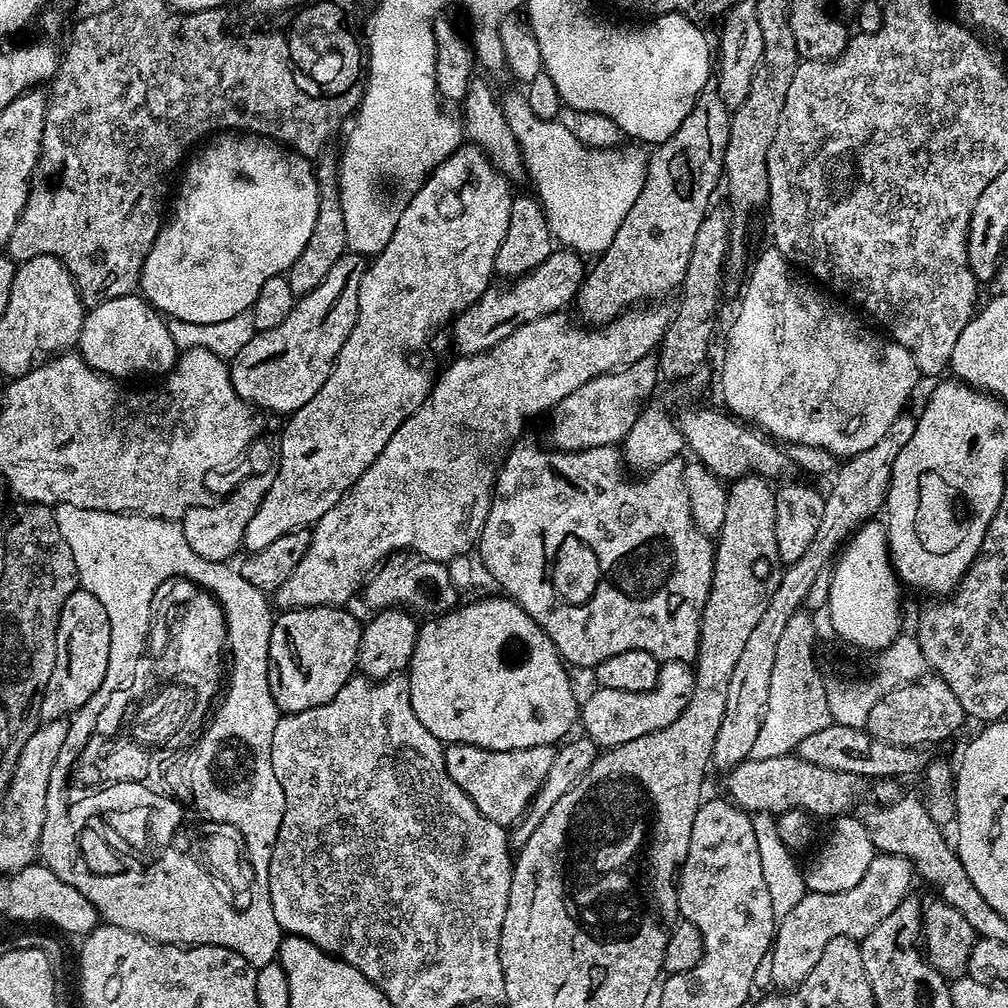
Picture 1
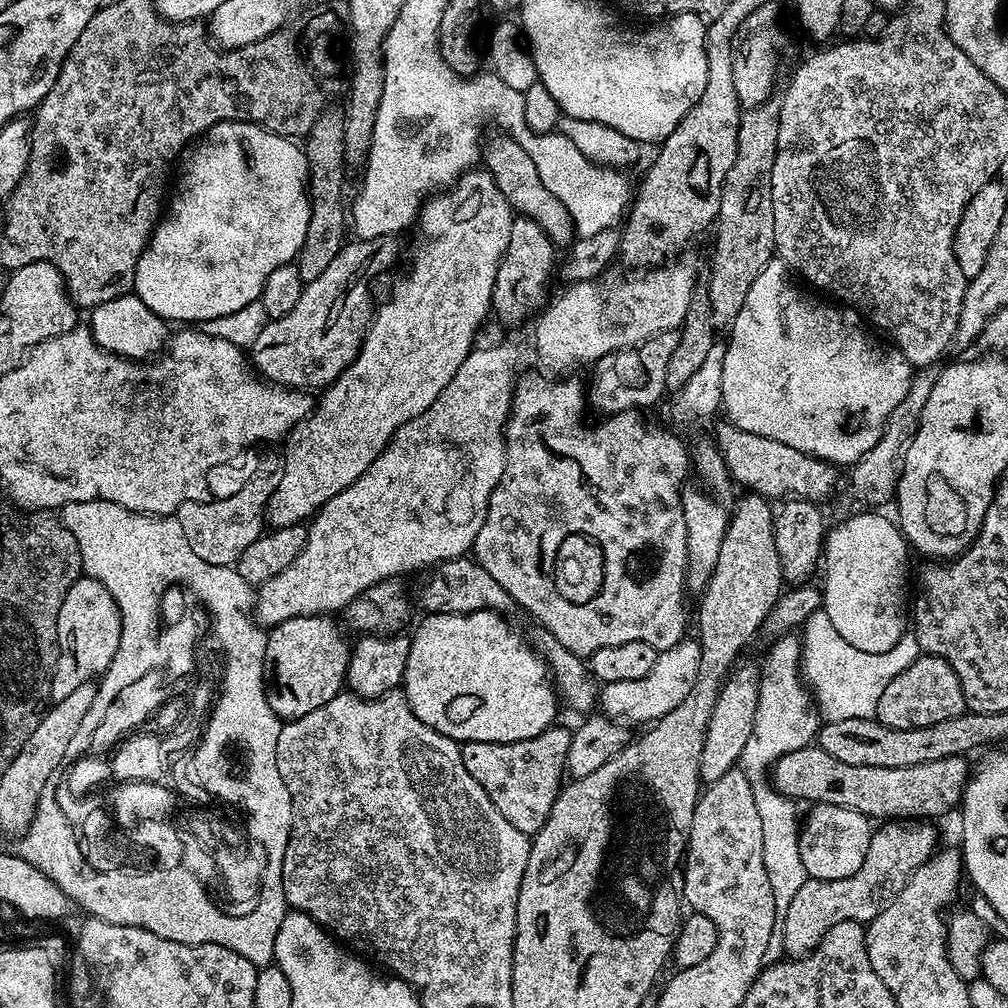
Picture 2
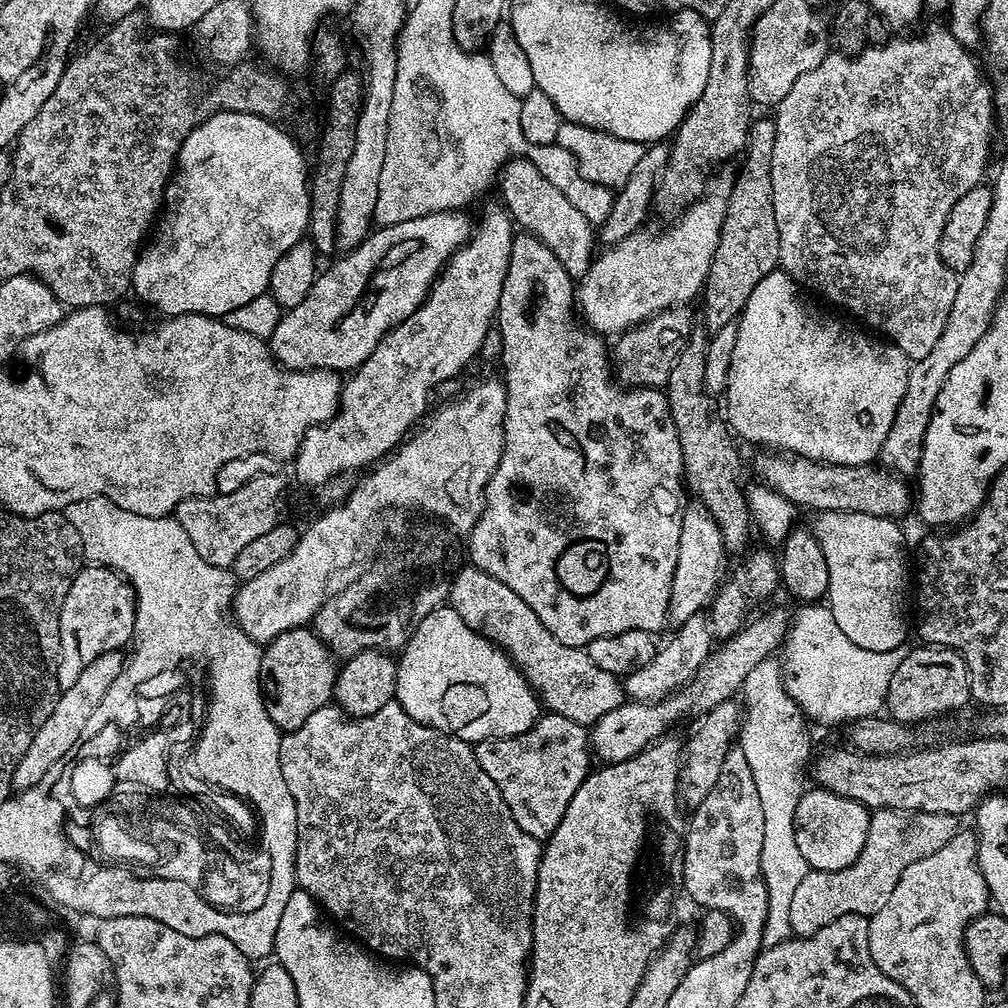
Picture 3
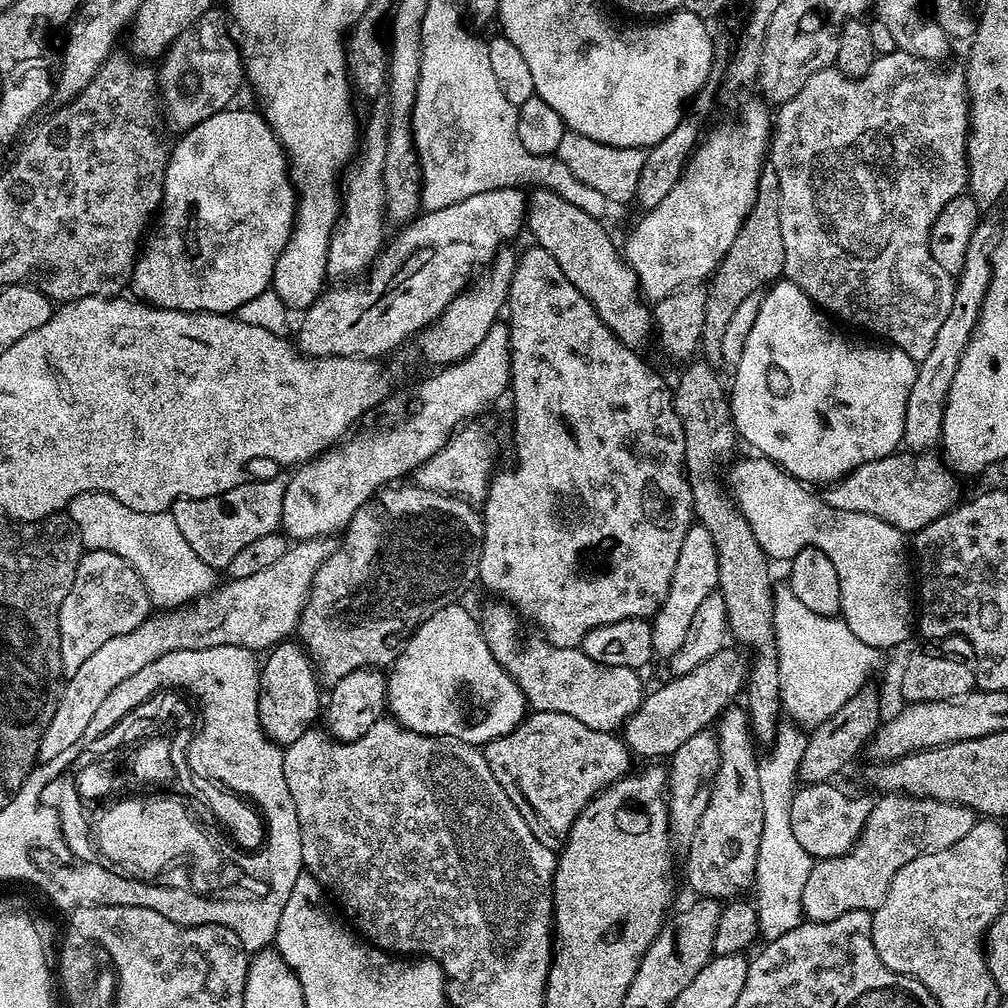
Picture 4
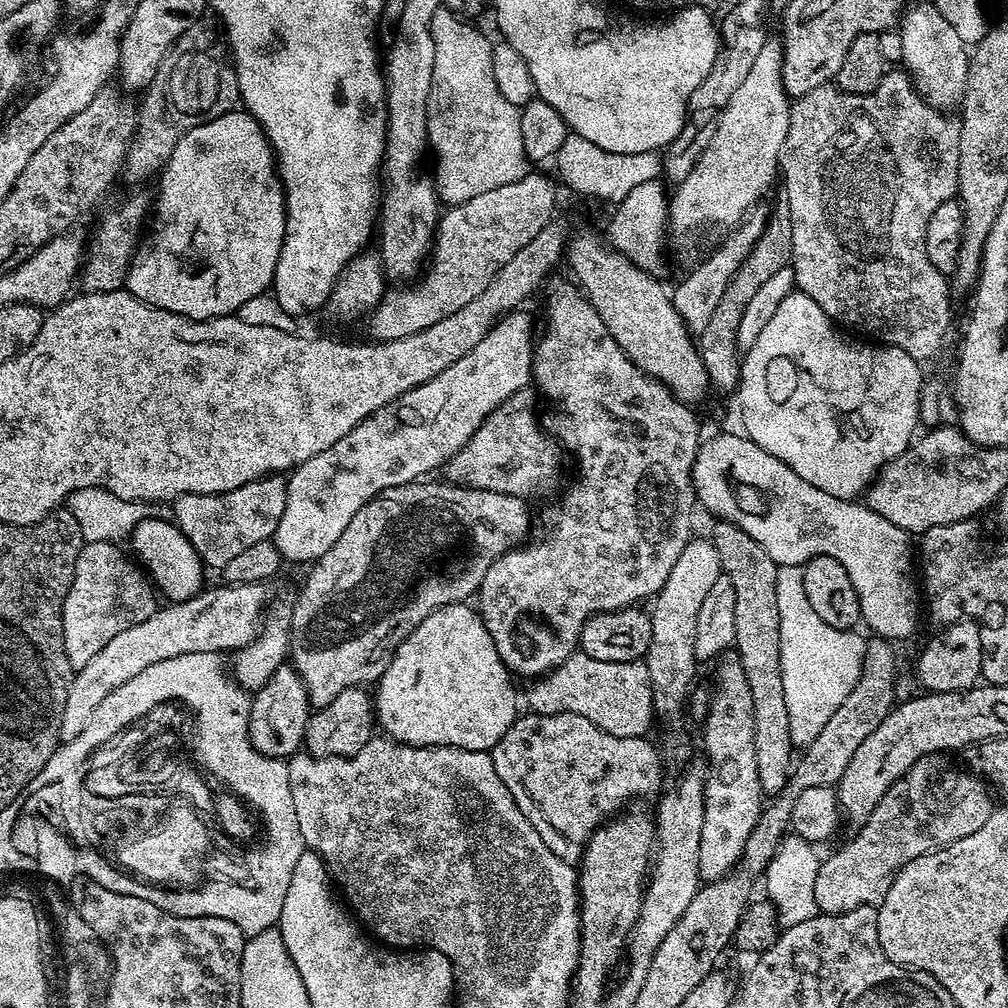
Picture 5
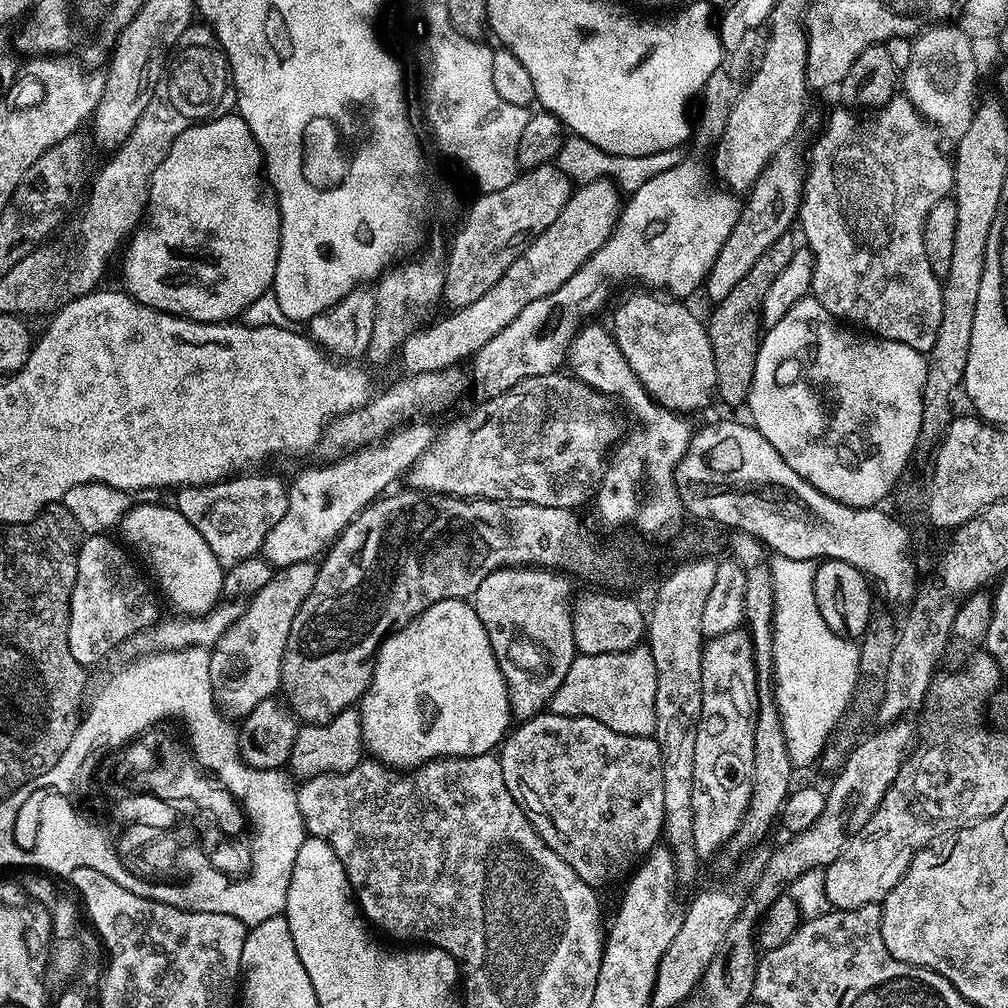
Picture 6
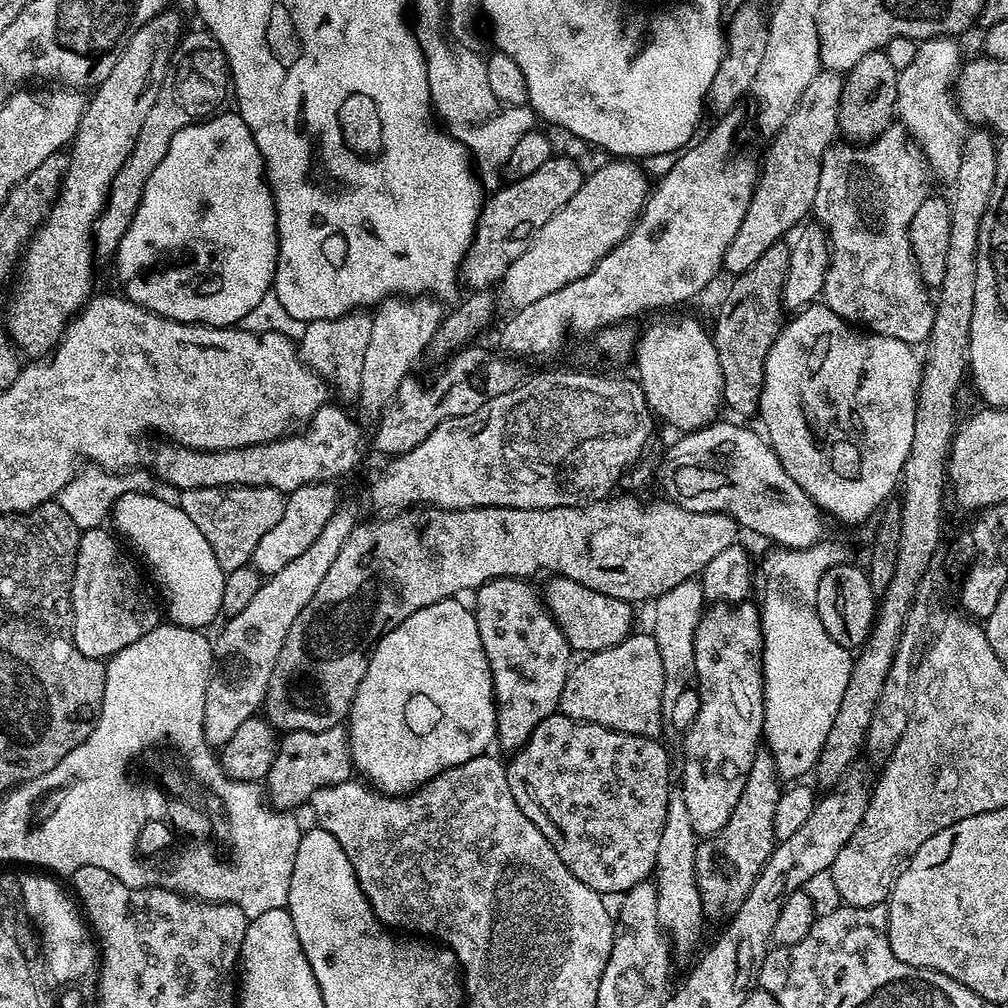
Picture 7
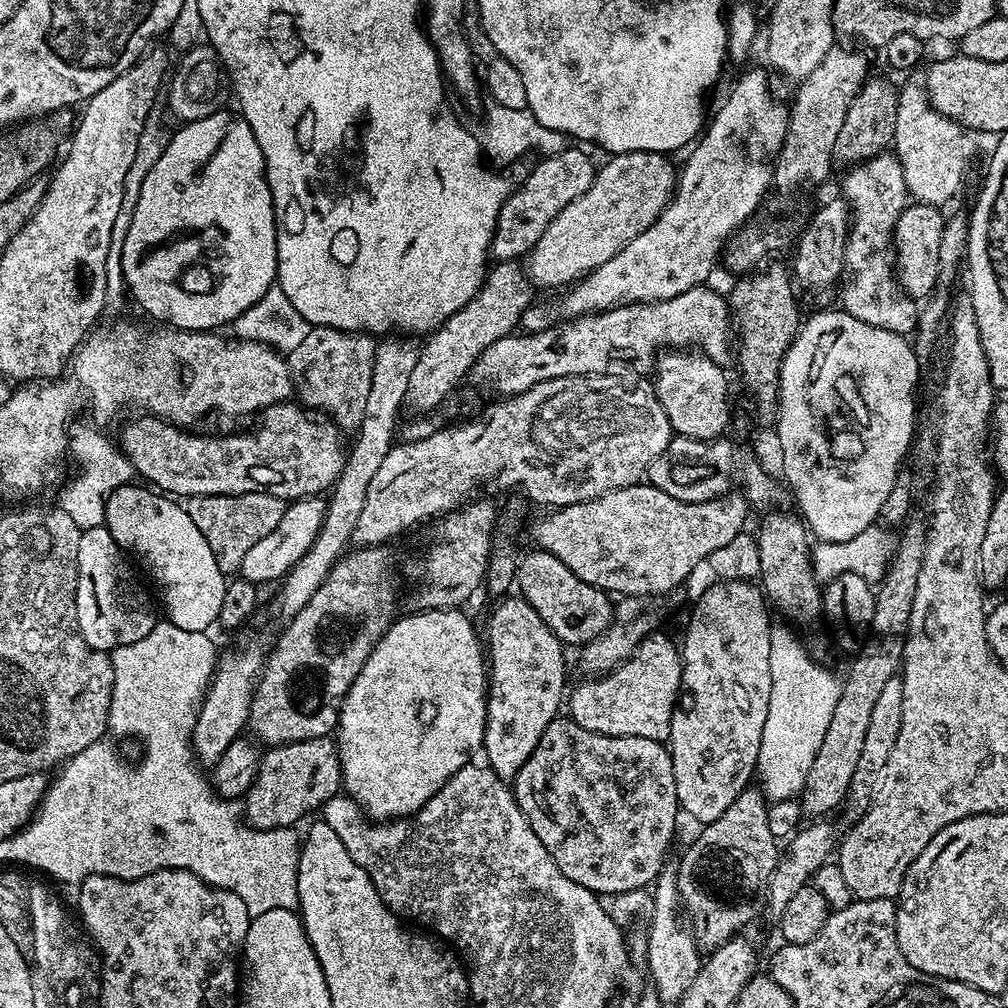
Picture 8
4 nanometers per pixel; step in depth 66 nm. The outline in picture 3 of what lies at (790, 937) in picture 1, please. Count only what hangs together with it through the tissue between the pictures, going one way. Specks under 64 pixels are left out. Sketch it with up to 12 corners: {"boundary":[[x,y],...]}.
{"boundary":[[871,813],[857,860],[810,870],[790,924],[812,936],[882,910],[906,866],[942,850],[957,817]]}

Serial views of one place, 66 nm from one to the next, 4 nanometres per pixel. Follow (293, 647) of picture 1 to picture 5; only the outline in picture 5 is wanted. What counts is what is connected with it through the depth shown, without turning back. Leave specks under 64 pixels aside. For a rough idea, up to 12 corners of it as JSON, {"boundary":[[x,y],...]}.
{"boundary":[[291,663],[255,689],[252,748],[287,761],[301,751],[310,705]]}

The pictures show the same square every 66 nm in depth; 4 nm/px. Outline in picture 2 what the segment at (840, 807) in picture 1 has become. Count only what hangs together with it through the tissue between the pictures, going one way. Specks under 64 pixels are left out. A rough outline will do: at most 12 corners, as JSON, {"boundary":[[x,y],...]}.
{"boundary":[[809,746],[771,769],[777,792],[876,822],[944,816],[964,756],[850,766]]}

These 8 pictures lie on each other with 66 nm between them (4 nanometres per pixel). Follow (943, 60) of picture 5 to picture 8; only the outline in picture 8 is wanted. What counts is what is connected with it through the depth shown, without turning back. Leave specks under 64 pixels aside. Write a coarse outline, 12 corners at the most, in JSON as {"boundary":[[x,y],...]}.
{"boundary":[[899,89],[894,155],[913,201],[964,184],[965,129]]}

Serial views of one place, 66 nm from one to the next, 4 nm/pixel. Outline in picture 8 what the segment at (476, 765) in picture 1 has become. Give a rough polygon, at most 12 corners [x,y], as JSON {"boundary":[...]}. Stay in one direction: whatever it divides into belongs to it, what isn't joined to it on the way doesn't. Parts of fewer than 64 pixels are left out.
{"boundary":[[546,726],[514,795],[558,870],[647,889],[681,811],[671,751]]}

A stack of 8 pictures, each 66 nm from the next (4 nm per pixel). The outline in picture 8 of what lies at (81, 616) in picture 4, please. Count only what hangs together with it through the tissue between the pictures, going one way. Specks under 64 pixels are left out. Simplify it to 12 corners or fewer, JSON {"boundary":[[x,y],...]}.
{"boundary":[[107,526],[78,538],[76,613],[96,652],[150,634],[156,608]]}

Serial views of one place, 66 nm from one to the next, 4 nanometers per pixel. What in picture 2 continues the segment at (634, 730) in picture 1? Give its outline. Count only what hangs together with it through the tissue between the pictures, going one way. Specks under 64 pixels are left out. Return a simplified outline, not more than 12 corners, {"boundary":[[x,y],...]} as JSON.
{"boundary":[[679,640],[641,680],[598,692],[609,720],[648,726],[694,690],[700,642]]}

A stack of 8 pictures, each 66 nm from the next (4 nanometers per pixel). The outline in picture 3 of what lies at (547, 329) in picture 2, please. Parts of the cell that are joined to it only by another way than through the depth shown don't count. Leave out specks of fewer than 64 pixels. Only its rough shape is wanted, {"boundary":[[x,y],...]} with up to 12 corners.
{"boundary":[[709,191],[661,232],[599,253],[576,288],[616,338],[691,305],[728,196]]}

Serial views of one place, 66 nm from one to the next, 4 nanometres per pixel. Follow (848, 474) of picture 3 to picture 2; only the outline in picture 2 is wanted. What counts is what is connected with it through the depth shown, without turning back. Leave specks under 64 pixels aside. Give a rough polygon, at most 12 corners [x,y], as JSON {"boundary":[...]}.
{"boundary":[[734,423],[714,443],[739,487],[825,502],[837,465]]}

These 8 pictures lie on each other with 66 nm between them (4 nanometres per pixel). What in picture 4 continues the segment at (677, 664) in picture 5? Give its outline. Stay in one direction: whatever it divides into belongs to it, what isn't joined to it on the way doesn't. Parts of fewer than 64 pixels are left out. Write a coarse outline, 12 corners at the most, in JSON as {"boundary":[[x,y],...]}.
{"boundary":[[698,522],[686,530],[670,590],[650,620],[654,653],[686,642],[717,591],[718,550]]}

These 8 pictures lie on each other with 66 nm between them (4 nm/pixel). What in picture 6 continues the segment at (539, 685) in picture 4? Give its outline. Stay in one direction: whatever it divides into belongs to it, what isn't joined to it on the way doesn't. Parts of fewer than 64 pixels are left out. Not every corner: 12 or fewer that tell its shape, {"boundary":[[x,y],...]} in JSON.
{"boundary":[[577,654],[550,711],[655,737],[654,654]]}

